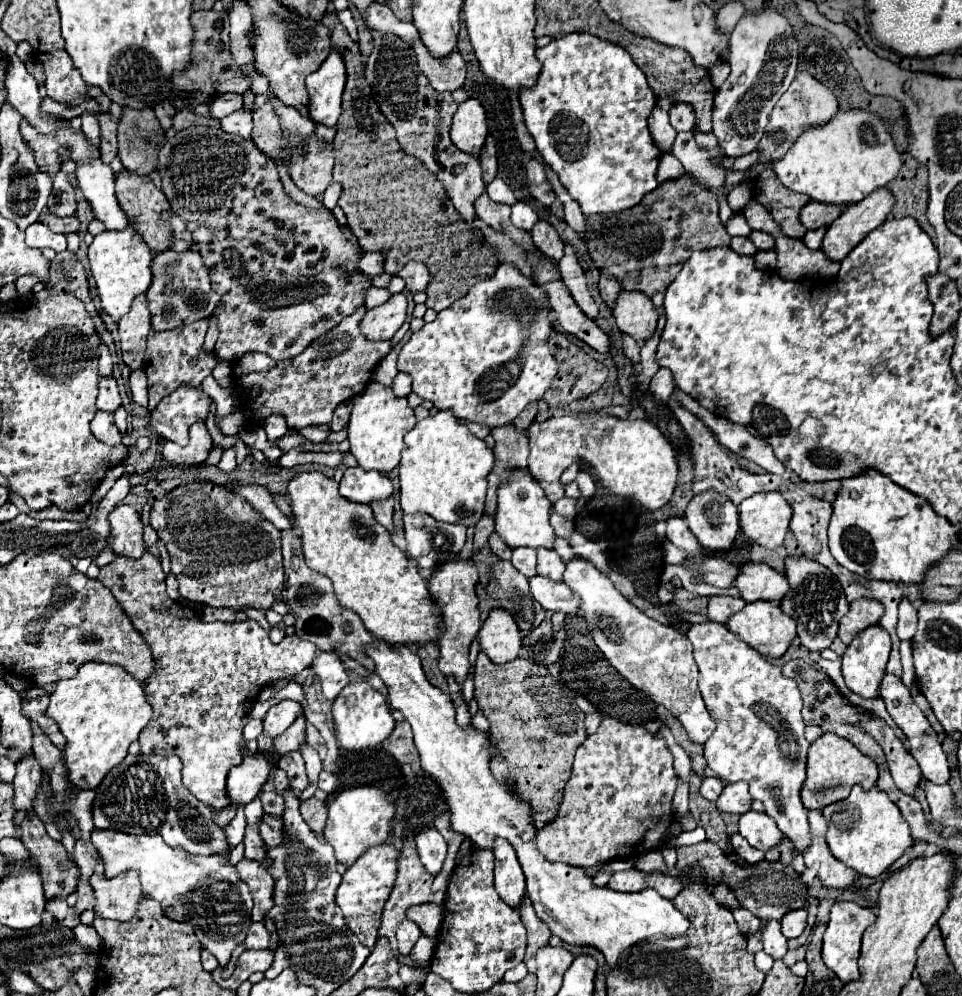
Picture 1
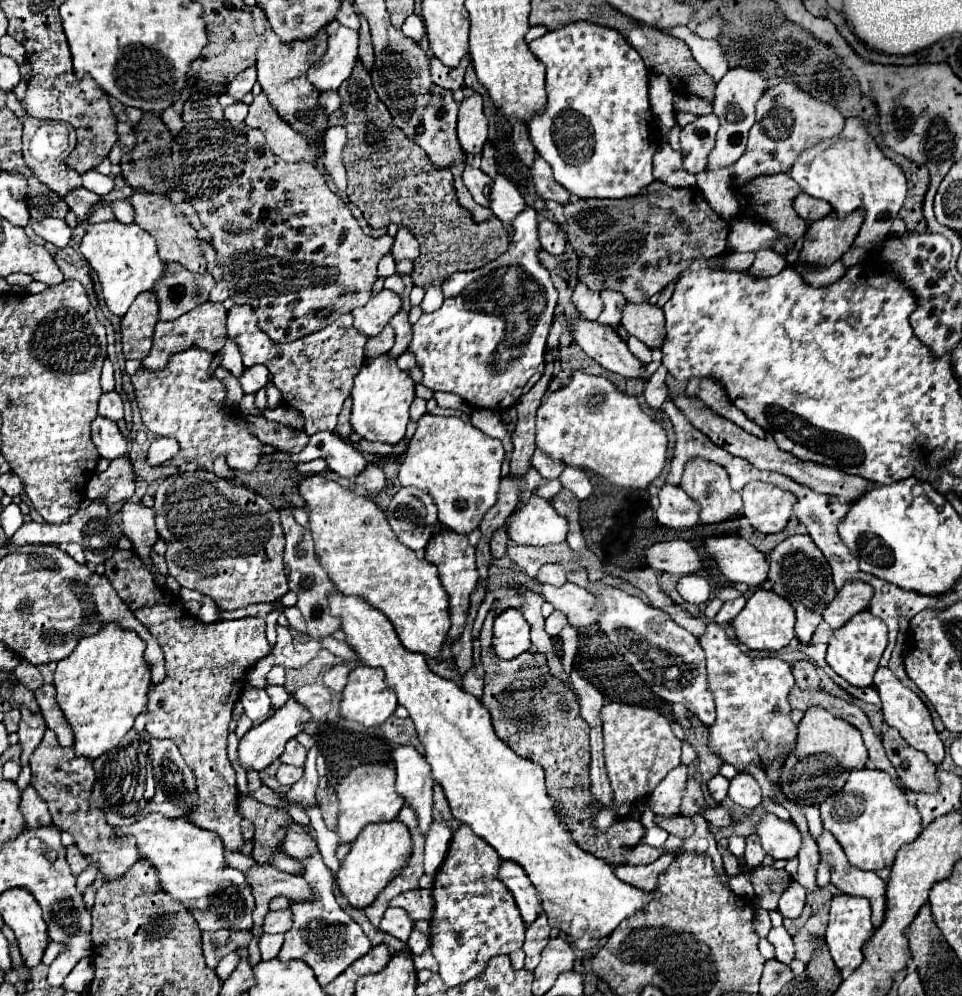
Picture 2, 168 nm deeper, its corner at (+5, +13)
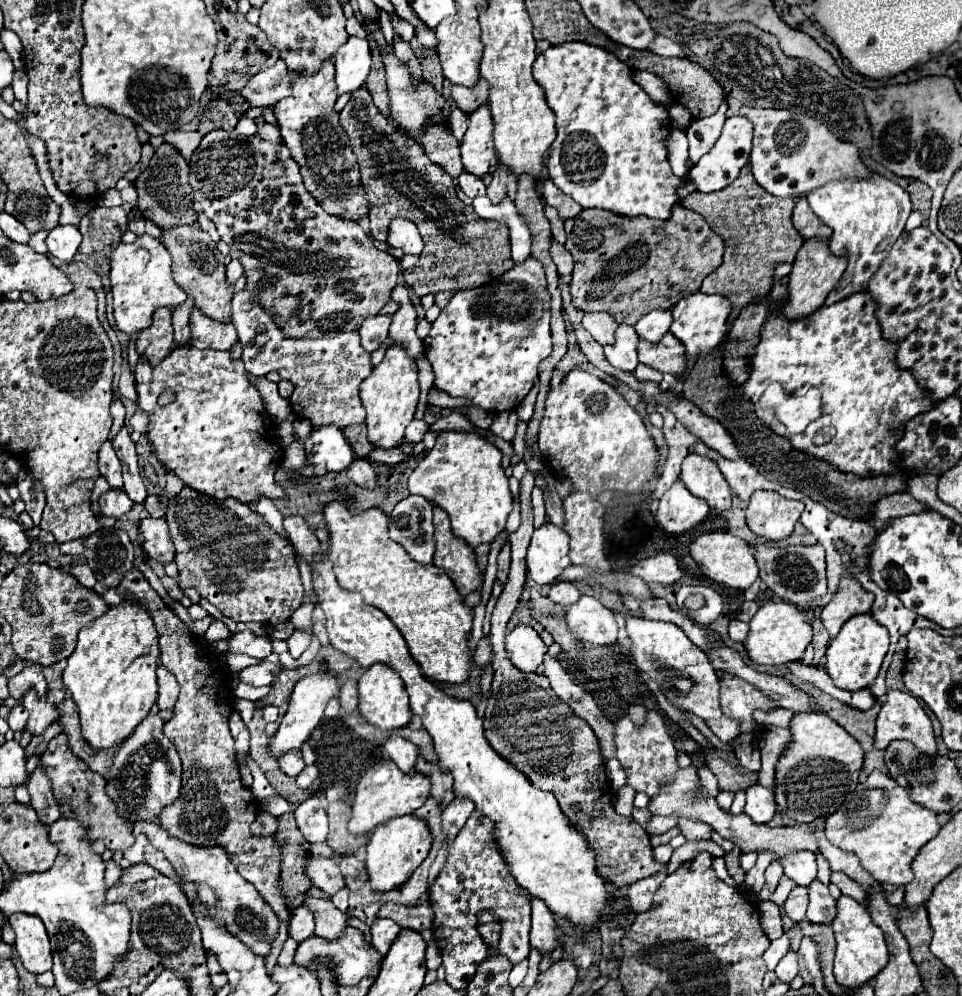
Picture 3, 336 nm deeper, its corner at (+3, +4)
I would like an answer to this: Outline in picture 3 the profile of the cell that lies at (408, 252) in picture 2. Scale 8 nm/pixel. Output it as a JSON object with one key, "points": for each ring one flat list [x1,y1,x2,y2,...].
{"points":[[394,218,390,222,386,242,392,248,400,248,404,254,420,254,424,246,418,228,406,218]]}

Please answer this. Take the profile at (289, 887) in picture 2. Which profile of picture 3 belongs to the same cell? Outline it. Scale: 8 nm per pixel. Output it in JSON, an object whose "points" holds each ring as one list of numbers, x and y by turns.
{"points":[[306,896,304,904,314,910,316,914,316,932,318,936,326,940,338,940,342,932,346,930,348,914,340,912,330,900,316,900,312,896]]}

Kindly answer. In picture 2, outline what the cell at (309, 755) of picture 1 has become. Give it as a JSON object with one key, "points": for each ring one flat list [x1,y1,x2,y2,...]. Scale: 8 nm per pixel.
{"points":[[318,747,308,749,308,759,304,763,304,775,302,775,302,779,296,781,288,793,284,793,284,797,288,801,296,801,302,807,316,803,316,799,314,799,314,791,316,791,316,785,318,785,316,757,318,757]]}

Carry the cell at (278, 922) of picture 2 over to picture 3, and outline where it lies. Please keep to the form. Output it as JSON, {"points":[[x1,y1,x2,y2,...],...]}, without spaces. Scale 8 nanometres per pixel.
{"points":[[304,904,300,908,296,908,292,912,288,934,290,934,290,938,294,938,298,942,310,938,314,934,314,912,308,910]]}

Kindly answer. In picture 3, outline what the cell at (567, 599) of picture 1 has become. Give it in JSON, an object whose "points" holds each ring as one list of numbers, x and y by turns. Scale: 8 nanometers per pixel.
{"points":[[582,596,578,604,566,612,568,628,574,638,590,644,614,644,618,640,618,624,606,606,592,596]]}

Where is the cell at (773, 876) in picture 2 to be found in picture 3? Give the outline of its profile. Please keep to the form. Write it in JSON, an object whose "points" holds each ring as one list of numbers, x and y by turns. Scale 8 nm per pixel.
{"points":[[760,902,760,924,762,924,764,934,770,940,776,940,782,936,782,918,776,904]]}

